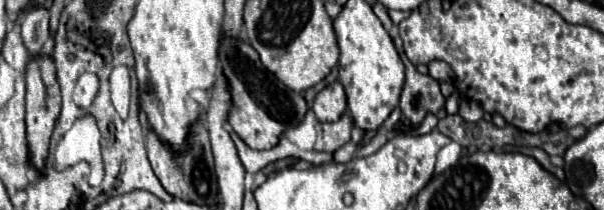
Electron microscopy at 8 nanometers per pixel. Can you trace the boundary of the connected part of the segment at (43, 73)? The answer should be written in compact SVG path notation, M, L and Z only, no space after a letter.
M39 54L31 58L31 64L27 68L27 146L29 146L29 160L31 164L41 172L45 168L45 160L49 154L49 138L55 126L55 120L59 118L61 112L61 94L59 94L59 84L55 76L55 62L47 54Z

